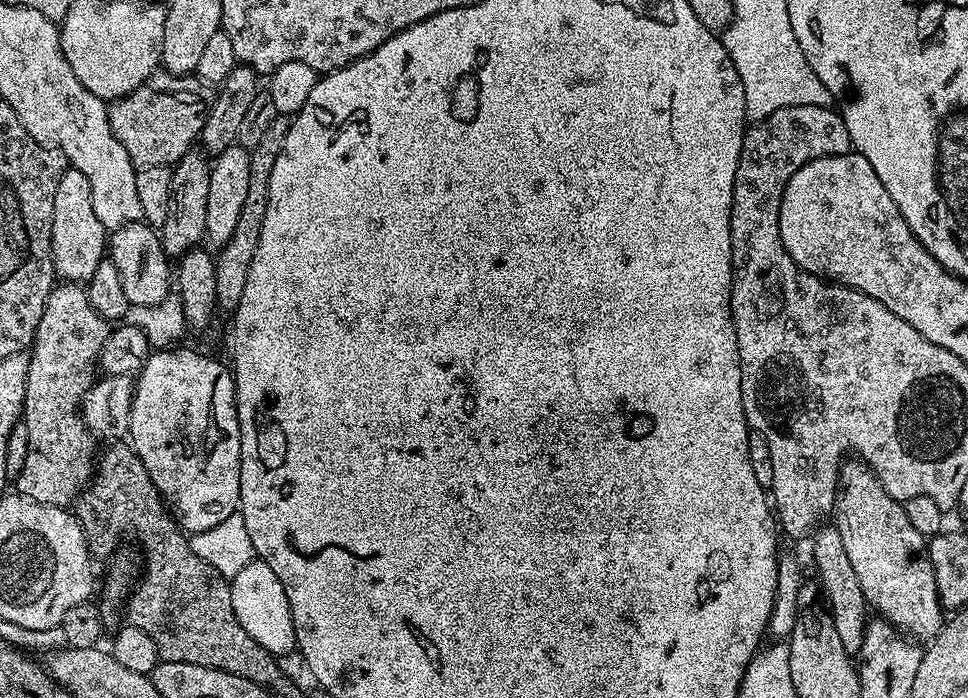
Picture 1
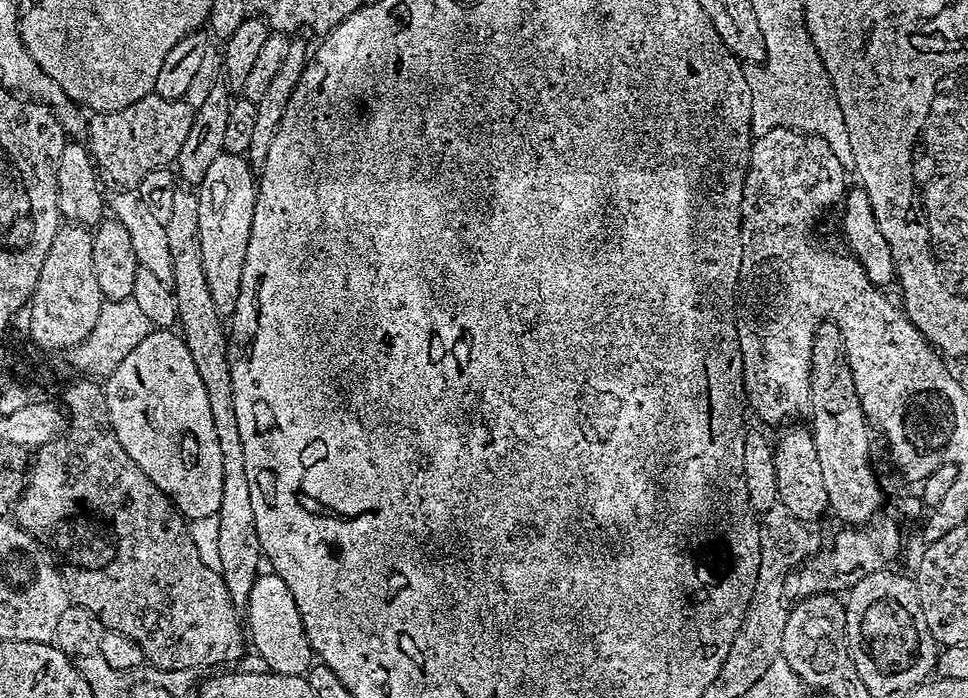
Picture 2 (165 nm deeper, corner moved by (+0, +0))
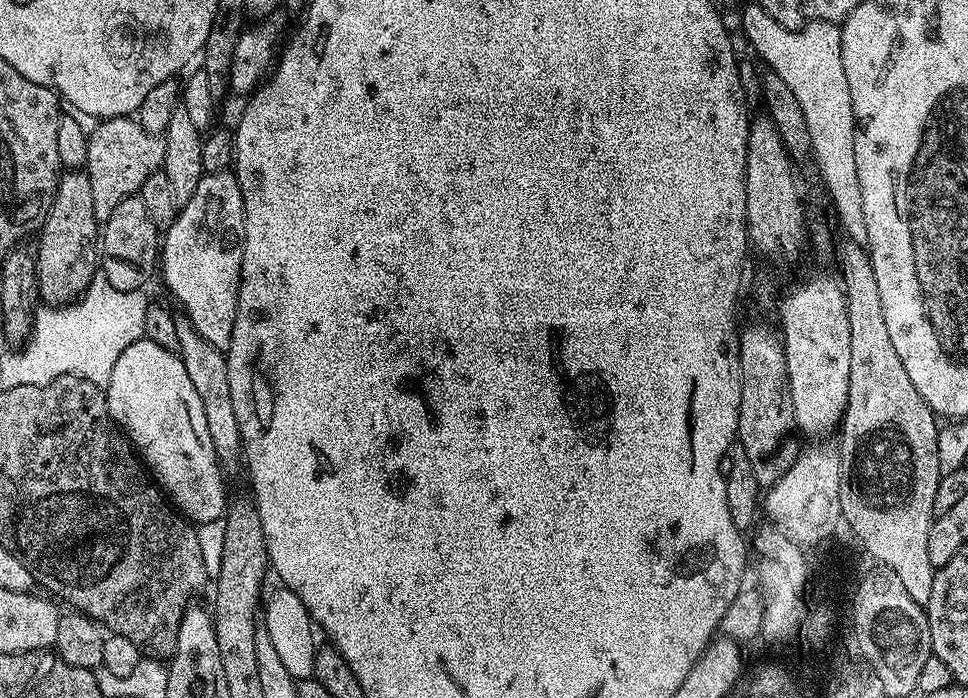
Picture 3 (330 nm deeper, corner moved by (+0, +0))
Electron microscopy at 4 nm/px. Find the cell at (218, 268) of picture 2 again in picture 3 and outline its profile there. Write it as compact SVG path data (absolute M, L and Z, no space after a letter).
M231 171L227 172L210 172L204 175L202 179L198 182L198 186L194 190L194 194L189 198L188 201L185 202L184 205L177 211L176 213L176 220L174 223L168 227L168 229L163 233L162 236L162 255L159 257L158 264L159 267L162 269L162 276L164 272L164 284L166 287L169 288L170 291L172 291L172 296L174 299L177 300L178 303L180 303L180 308L183 313L183 315L188 319L192 324L192 329L195 330L196 333L198 333L202 338L206 340L206 342L210 342L212 345L215 346L215 348L219 348L221 350L227 349L229 342L232 340L232 331L234 330L234 322L236 321L236 307L238 306L238 298L240 297L240 263L242 262L242 258L244 257L244 245L242 243L242 237L244 235L244 203L242 202L242 190L238 186L238 182L236 181L235 175Z

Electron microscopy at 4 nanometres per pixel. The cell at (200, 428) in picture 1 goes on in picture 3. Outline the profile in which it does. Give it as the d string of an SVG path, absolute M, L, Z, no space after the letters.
M135 340L130 346L126 346L126 350L122 350L122 358L114 362L106 395L108 412L112 419L130 441L139 459L154 477L155 483L166 493L167 499L193 525L199 526L221 519L226 512L224 480L220 477L222 468L216 458L214 442L210 442L210 430L206 414L202 414L202 402L198 399L198 393L194 390L189 376L186 375L186 366L181 362L179 355L149 340Z

